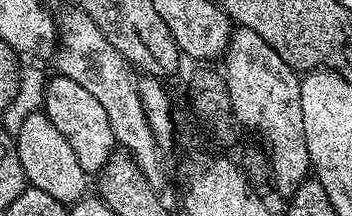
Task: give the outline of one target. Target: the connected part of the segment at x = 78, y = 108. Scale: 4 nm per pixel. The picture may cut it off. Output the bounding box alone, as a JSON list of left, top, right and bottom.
[44,73,116,176]

